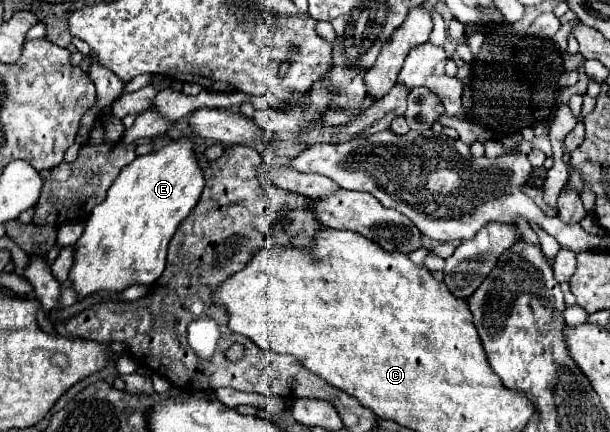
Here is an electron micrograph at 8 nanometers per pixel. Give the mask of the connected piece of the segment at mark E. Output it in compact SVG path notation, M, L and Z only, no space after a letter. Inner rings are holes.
M180 137L124 167L106 199L92 209L86 229L76 241L78 251L68 279L78 297L100 289L124 291L134 283L152 285L164 271L170 239L200 199L202 189L204 177L190 137Z

